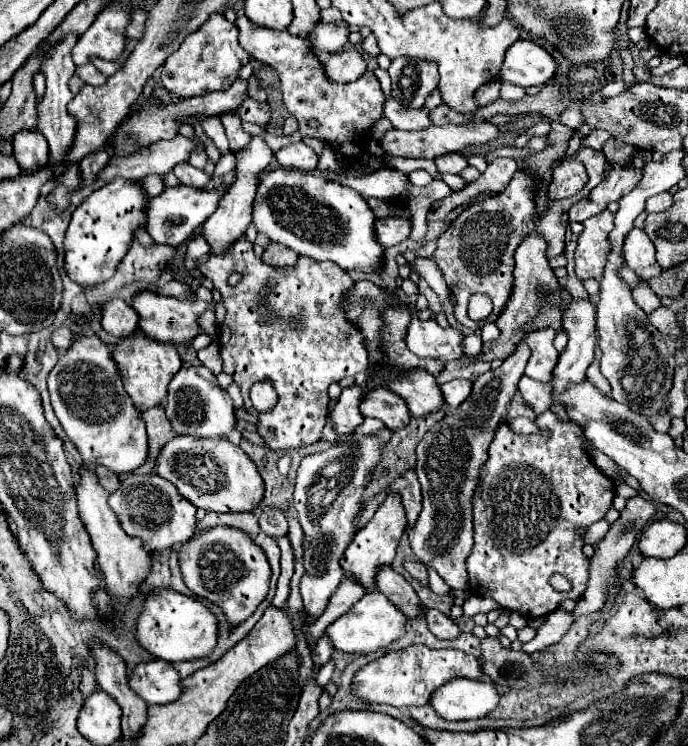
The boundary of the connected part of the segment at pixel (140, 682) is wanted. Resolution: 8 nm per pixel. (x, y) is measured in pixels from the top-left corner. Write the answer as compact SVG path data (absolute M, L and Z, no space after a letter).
M162 659L138 665L128 683L148 705L172 703L182 695L182 677L168 661Z

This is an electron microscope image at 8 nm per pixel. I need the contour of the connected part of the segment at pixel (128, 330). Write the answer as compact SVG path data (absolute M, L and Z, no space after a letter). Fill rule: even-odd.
M112 299L102 311L102 327L110 335L130 337L138 329L138 313L122 299Z

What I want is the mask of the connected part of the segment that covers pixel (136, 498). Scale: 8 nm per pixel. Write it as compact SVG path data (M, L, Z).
M158 475L128 477L128 483L122 483L120 489L110 495L108 503L120 515L124 531L132 537L140 537L148 545L148 551L186 543L196 533L196 507L184 499L170 481Z

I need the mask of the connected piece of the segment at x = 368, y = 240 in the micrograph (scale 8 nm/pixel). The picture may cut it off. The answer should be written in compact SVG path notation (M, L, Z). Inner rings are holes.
M276 169L262 175L254 199L252 223L270 241L280 243L302 257L332 261L344 271L376 273L382 267L384 247L374 233L376 217L368 203L350 187L324 181L304 171Z

